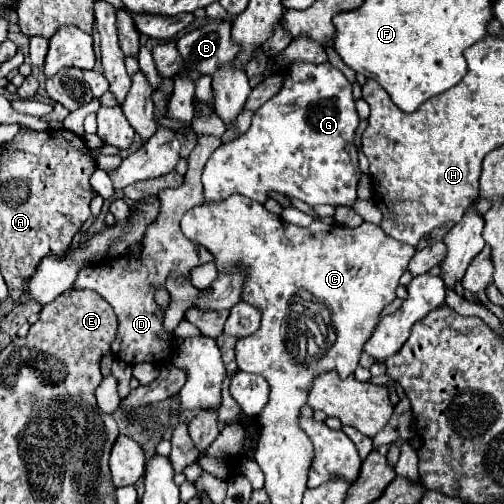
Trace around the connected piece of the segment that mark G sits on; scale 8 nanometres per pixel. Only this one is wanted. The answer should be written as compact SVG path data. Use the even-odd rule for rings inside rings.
M297 62L283 70L285 84L277 96L267 100L253 116L251 128L235 138L233 142L221 144L205 164L203 188L205 200L215 202L231 194L243 194L255 202L265 202L269 192L287 194L315 204L331 206L353 206L357 200L357 184L361 170L357 164L355 130L359 126L359 114L355 108L355 98L351 94L351 82L341 70L327 64L307 64Z

